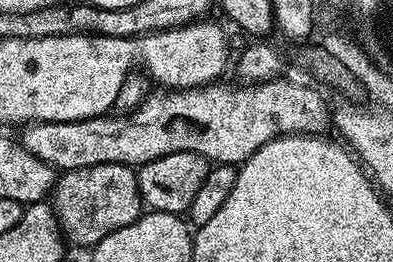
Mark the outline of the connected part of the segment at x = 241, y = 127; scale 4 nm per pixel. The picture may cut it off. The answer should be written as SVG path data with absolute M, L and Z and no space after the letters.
M277 78L267 80L261 84L245 84L241 83L237 86L235 83L224 84L225 82L213 82L211 84L203 84L200 88L177 88L175 90L156 90L145 98L133 112L124 114L105 114L103 116L95 116L94 118L86 118L78 122L42 122L41 124L29 124L23 129L24 132L18 136L18 142L26 150L30 150L30 154L34 154L34 158L38 158L42 162L46 162L50 167L63 170L64 172L73 172L79 168L86 166L98 166L99 164L126 164L129 166L139 166L146 162L154 162L158 158L162 158L166 154L178 154L179 152L193 152L194 154L202 154L213 165L218 164L234 164L241 165L245 160L250 159L254 153L262 146L266 146L266 142L277 140L279 136L314 136L324 134L330 128L330 108L324 105L324 100L312 88L307 88L304 84L295 84L292 80L284 80L285 78Z

